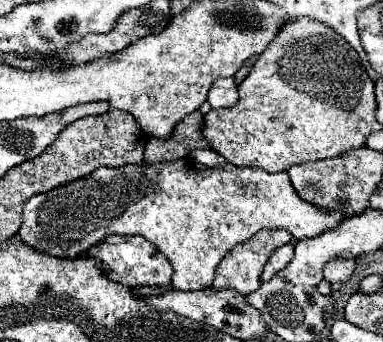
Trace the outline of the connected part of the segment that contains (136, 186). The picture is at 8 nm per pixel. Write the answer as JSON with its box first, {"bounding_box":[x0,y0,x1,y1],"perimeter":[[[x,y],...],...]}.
{"bounding_box":[18,157,344,291],"perimeter":[[[186,157],[156,165],[140,163],[114,169],[98,167],[88,177],[70,181],[42,195],[34,195],[26,203],[22,227],[18,233],[28,247],[62,259],[74,259],[84,255],[88,247],[100,243],[108,235],[140,235],[152,241],[170,259],[174,267],[172,287],[180,291],[196,291],[208,287],[216,275],[216,267],[222,257],[234,245],[248,241],[256,231],[286,229],[294,235],[294,239],[300,241],[306,237],[318,237],[320,233],[334,229],[344,219],[340,213],[342,211],[328,213],[302,201],[296,195],[286,171],[268,173],[258,167],[240,169],[230,163],[222,167],[206,167]]]}

